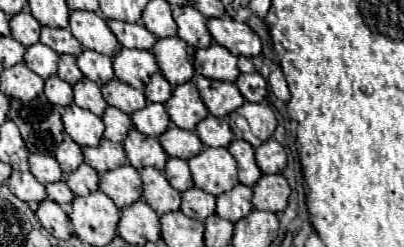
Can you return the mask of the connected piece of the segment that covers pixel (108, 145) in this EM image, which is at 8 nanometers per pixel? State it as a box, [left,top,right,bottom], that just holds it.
[82,138,126,176]

